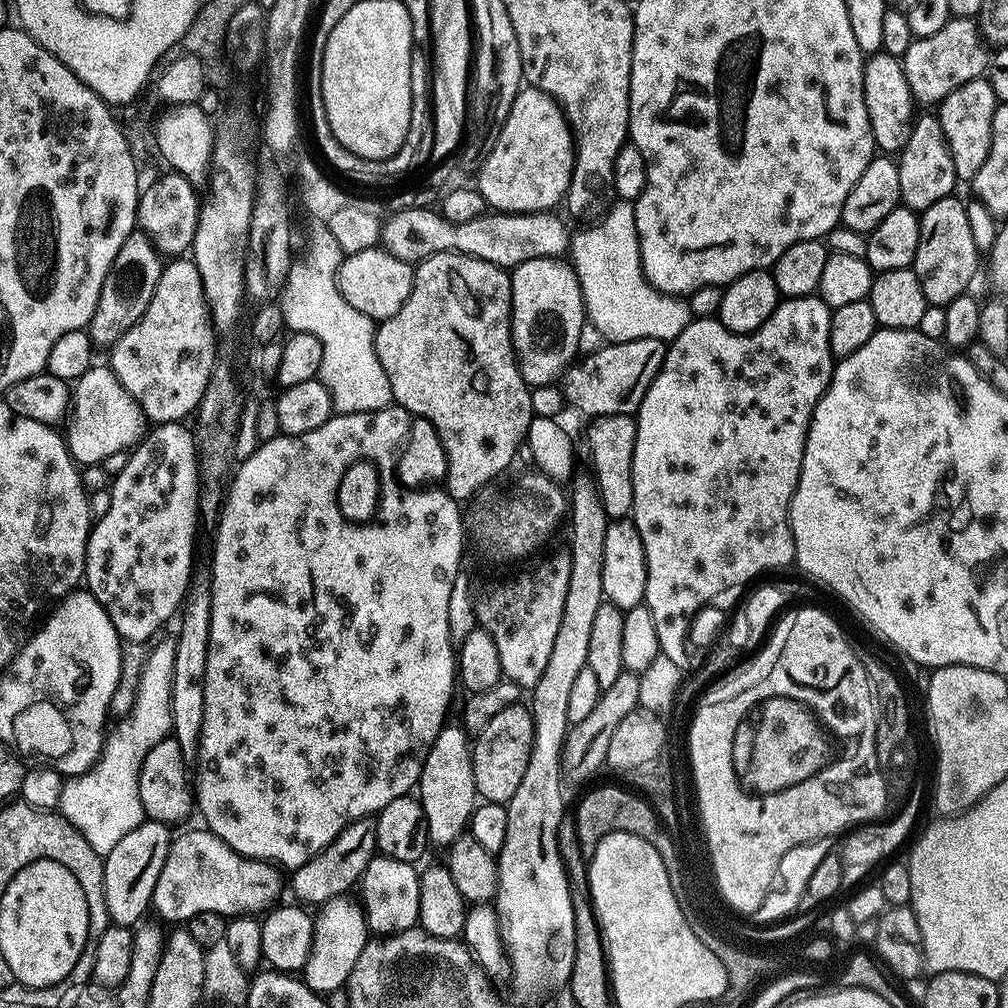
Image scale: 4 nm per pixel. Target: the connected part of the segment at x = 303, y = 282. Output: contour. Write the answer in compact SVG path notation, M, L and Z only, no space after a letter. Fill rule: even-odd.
M320 226L312 236L312 246L307 262L293 263L289 270L288 280L282 289L282 297L278 304L279 311L284 313L285 325L292 332L314 334L318 342L322 342L322 366L318 379L322 381L332 394L332 404L337 413L341 412L376 412L393 403L390 390L390 378L386 378L386 370L382 370L382 362L378 362L376 353L377 325L366 314L354 310L346 298L342 298L340 287L336 285L336 272L340 268L342 253L328 227Z

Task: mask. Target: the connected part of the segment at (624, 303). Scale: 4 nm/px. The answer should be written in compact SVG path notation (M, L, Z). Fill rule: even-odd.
M617 199L603 218L585 228L588 228L585 232L580 232L577 236L575 233L571 237L570 263L576 270L580 293L584 296L584 311L591 327L593 324L608 342L630 342L638 338L671 342L678 334L682 334L682 330L686 330L686 326L694 317L688 309L687 299L664 295L649 282L644 273L638 242L635 203L631 200Z

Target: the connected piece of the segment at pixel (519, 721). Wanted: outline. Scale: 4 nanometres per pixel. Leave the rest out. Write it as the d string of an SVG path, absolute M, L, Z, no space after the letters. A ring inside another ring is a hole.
M524 702L506 706L506 710L500 711L480 732L475 733L472 765L477 797L490 804L507 805L508 800L514 798L514 790L518 790L522 782L522 774L526 774L533 746L532 709Z

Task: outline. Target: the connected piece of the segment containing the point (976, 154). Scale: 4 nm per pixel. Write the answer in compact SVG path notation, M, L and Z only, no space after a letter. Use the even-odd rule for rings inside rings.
M987 78L971 80L958 86L953 92L941 100L938 105L940 125L950 150L950 158L954 158L956 179L970 182L978 170L982 170L982 162L986 162L986 154L990 154L992 141L992 123L997 106L996 91Z

